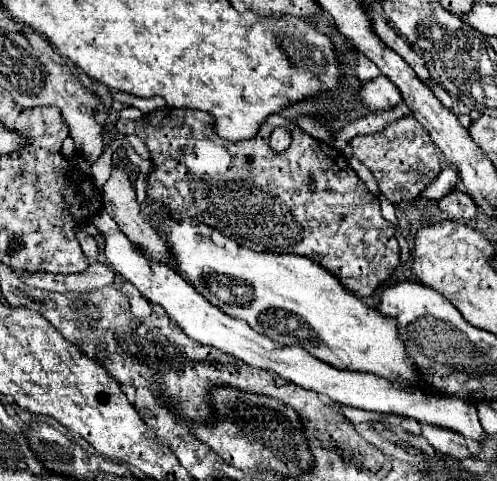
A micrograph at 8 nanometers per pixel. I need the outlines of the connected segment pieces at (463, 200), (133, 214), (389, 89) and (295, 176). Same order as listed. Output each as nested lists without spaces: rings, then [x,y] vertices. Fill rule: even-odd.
[[[454,190],[452,194],[448,194],[446,198],[440,200],[438,204],[444,212],[448,212],[452,218],[464,218],[464,220],[470,220],[476,216],[476,204],[474,200],[462,192],[462,190]]]
[[[114,164],[112,166],[112,172],[110,172],[110,178],[108,182],[102,186],[102,206],[104,210],[120,224],[120,228],[124,230],[124,234],[134,242],[138,244],[148,256],[152,256],[154,260],[162,260],[166,264],[172,264],[170,262],[170,252],[168,252],[168,246],[166,242],[162,240],[162,236],[158,234],[158,230],[148,224],[148,218],[140,216],[140,204],[136,202],[136,194],[134,194],[134,188],[132,188],[132,182],[128,178],[128,170],[120,164]]]
[[[378,76],[378,78],[362,82],[356,94],[360,102],[370,110],[388,110],[400,102],[398,88],[386,76]]]
[[[166,106],[136,122],[120,118],[116,128],[122,136],[136,134],[148,146],[154,162],[154,172],[148,176],[148,196],[162,202],[168,208],[168,214],[176,220],[196,218],[256,252],[288,252],[306,256],[332,272],[340,284],[358,298],[370,296],[400,264],[396,226],[384,220],[378,198],[368,192],[366,184],[356,176],[344,154],[338,148],[304,134],[282,114],[268,116],[260,126],[260,132],[240,144],[232,144],[216,136],[216,132],[212,132],[212,114],[200,110]],[[278,126],[286,126],[292,132],[292,144],[282,154],[276,154],[268,142],[272,130]],[[248,156],[254,160],[252,164],[248,162]]]

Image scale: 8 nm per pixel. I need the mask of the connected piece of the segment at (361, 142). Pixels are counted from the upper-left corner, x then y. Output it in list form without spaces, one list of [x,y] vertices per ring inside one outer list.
[[[404,116],[374,134],[360,134],[352,138],[350,144],[354,156],[374,174],[380,192],[392,204],[412,202],[440,174],[436,146],[432,144],[424,126],[418,120],[414,120],[414,116]]]

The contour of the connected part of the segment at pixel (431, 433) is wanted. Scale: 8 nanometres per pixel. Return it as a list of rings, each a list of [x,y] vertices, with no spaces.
[[[420,424],[422,426],[422,436],[430,442],[430,446],[444,456],[452,456],[458,460],[464,460],[470,456],[466,448],[466,440],[458,432],[448,432],[446,428],[436,428],[430,424]]]

